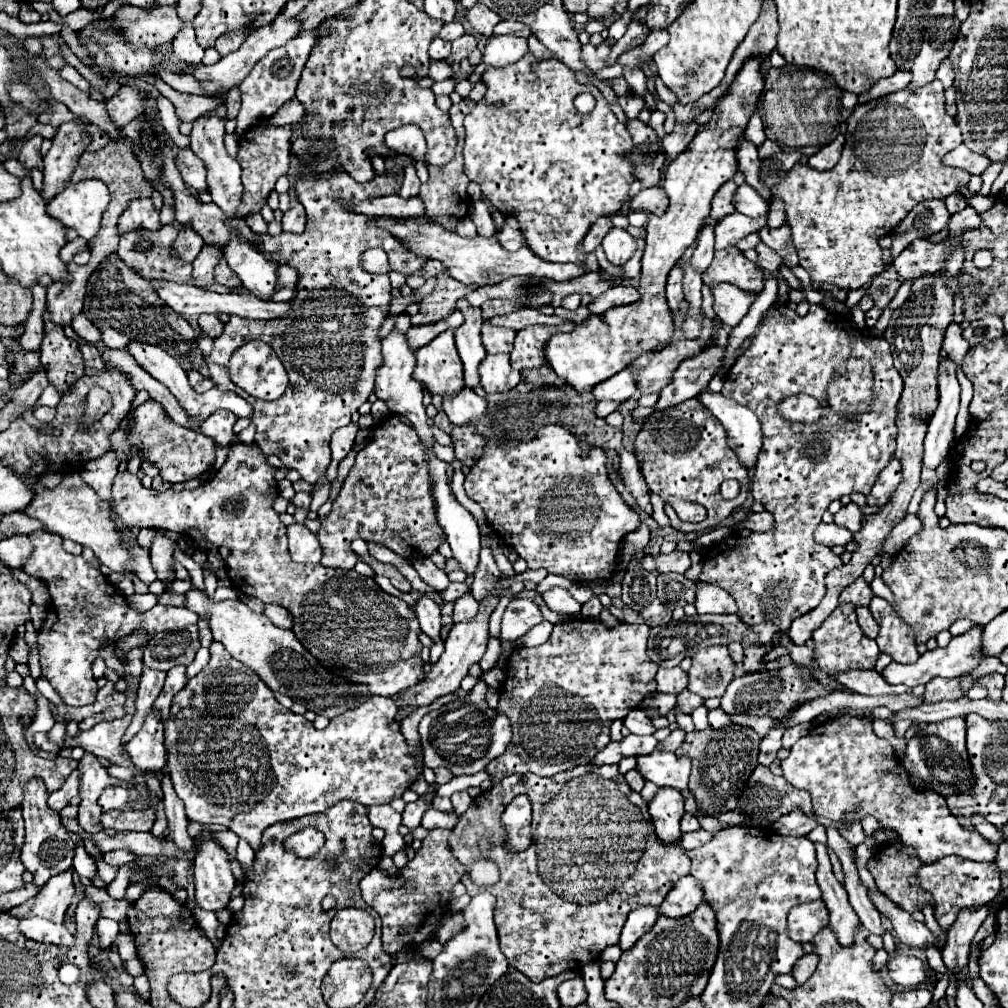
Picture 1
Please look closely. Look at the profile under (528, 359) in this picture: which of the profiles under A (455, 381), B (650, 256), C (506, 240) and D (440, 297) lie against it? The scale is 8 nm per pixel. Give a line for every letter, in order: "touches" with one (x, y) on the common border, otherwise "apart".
A: apart
B: touches (550, 338)
C: apart
D: apart

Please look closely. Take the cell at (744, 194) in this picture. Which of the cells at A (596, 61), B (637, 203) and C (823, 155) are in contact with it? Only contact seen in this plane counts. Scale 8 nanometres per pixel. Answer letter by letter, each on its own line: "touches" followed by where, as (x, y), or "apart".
A: apart
B: apart
C: apart

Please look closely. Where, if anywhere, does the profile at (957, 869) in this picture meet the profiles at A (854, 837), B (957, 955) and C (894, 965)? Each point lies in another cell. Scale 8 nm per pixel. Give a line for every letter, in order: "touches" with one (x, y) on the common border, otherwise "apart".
A: apart
B: touches (964, 908)
C: apart

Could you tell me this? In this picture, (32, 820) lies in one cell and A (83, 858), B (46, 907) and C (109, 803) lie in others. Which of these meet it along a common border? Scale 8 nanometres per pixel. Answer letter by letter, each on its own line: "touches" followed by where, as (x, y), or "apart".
A: touches (73, 853)
B: touches (55, 875)
C: apart

